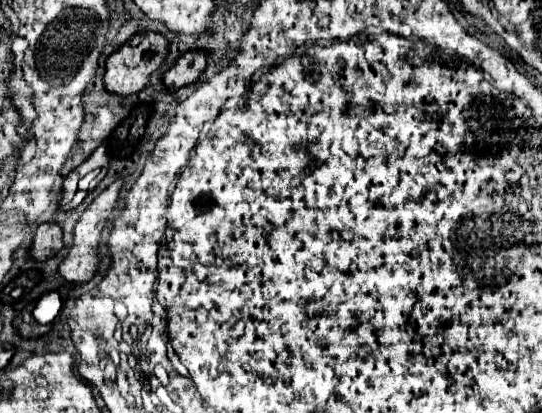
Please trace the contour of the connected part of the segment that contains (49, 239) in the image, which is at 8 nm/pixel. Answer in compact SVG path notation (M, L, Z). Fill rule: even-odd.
M55 222L41 224L41 226L33 232L33 244L31 244L29 256L31 256L33 260L37 260L37 262L43 262L43 260L55 256L61 248L63 248L61 228L59 228Z

